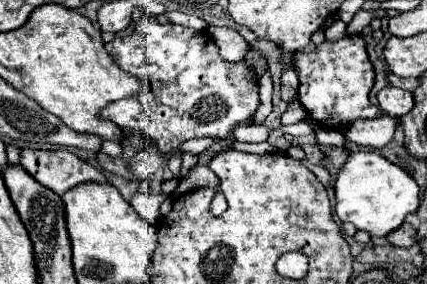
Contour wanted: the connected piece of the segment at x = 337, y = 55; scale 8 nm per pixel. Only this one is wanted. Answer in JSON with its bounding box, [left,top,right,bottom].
[292,35,378,129]

